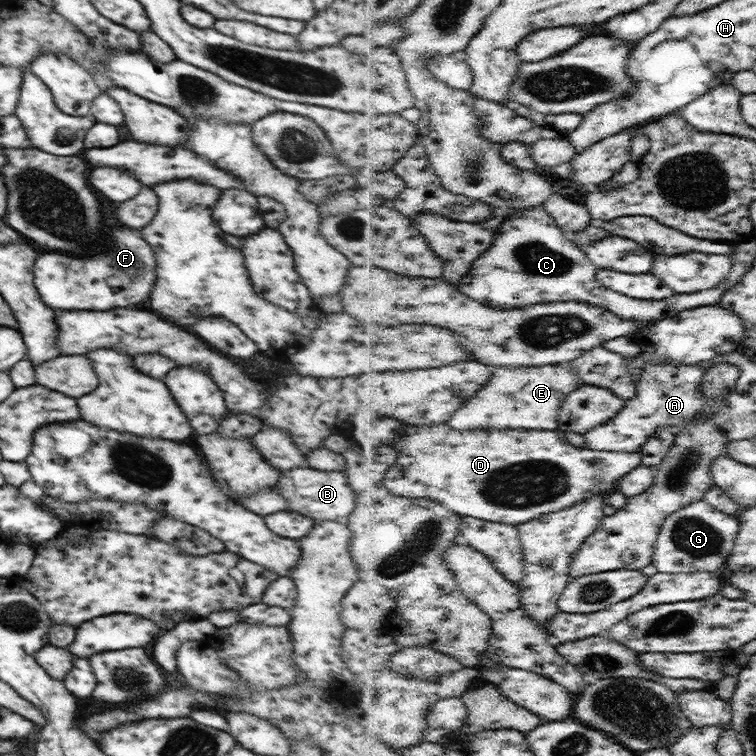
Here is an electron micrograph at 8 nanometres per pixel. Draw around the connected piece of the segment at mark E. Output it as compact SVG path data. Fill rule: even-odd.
M567 364L540 366L494 366L495 376L468 404L451 418L456 430L480 430L492 428L530 428L556 430L564 403L572 392L582 385L573 367Z

